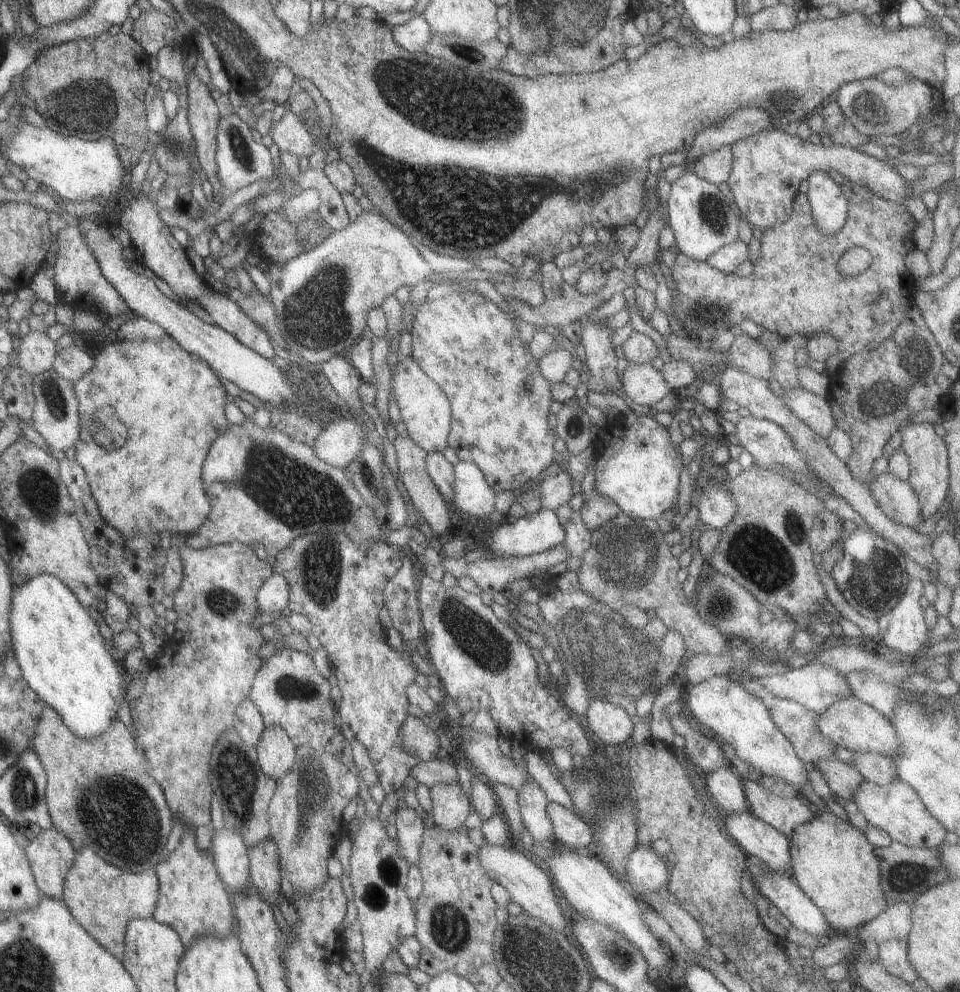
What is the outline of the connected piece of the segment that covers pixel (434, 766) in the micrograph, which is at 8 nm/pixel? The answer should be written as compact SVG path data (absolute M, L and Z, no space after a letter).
M427 760L427 762L419 762L411 772L409 778L431 788L435 784L449 784L449 786L459 786L459 774L449 760Z

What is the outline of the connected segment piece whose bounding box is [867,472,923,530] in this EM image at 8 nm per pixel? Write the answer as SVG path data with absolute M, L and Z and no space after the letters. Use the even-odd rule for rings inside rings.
M885 472L877 478L869 478L867 486L881 512L895 524L915 530L915 526L923 522L919 500L907 482L901 482Z

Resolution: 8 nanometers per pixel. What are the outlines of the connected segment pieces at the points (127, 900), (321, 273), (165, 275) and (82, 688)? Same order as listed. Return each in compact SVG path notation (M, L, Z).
M81 844L75 850L71 868L65 874L61 900L67 906L71 918L97 942L101 944L117 962L123 954L123 936L125 924L131 918L153 918L153 908L157 902L159 882L151 870L147 872L125 872L101 858L89 846Z
M361 210L355 220L349 220L339 232L329 232L319 244L297 254L289 262L269 264L267 296L275 310L277 328L287 344L287 350L295 352L305 362L305 368L319 368L325 358L345 354L363 336L367 310L379 306L385 296L393 294L401 286L413 286L423 280L429 274L427 266L429 264L425 264L417 254L417 248L413 248L413 240L407 238L399 228L391 226L375 210Z
M129 196L129 204L125 208L125 214L121 212L121 218L119 218L119 226L121 230L127 230L129 232L129 248L133 250L135 254L135 262L139 270L149 270L153 272L155 278L163 280L171 294L175 294L179 300L181 298L199 298L199 296L209 296L207 294L207 286L203 284L203 280L197 280L191 266L189 266L189 260L187 260L187 252L185 248L181 248L169 234L169 228L157 218L157 208L153 206L151 202L151 196L149 198L135 198L135 196Z
M39 572L25 582L13 584L9 590L9 614L7 614L9 642L15 656L15 664L21 672L27 688L45 704L51 706L63 724L77 736L95 736L103 732L111 720L117 718L123 704L123 666L109 654L109 644L99 636L97 622L91 620L83 604L71 594L71 590L57 578Z

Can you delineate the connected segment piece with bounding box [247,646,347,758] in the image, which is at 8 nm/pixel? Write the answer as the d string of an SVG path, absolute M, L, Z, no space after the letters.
M283 648L263 662L263 666L253 676L247 692L249 704L257 710L263 728L281 728L291 744L297 748L305 746L317 754L331 754L341 758L343 754L343 734L335 728L337 710L329 698L329 682L317 672L311 654L293 648Z

